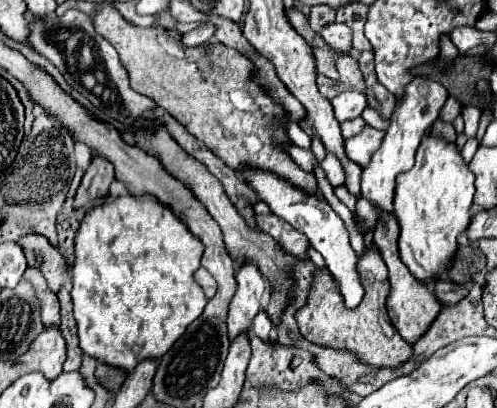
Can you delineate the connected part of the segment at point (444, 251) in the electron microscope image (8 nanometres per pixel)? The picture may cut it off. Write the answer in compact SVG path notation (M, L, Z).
M427 133L417 149L415 165L399 173L393 209L401 227L399 251L409 271L427 285L441 277L457 251L457 237L471 221L469 207L475 195L475 175L467 167L455 143Z

